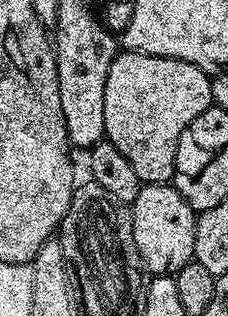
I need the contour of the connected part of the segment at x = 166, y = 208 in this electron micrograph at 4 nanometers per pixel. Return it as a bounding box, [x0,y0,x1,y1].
[131,183,198,276]

